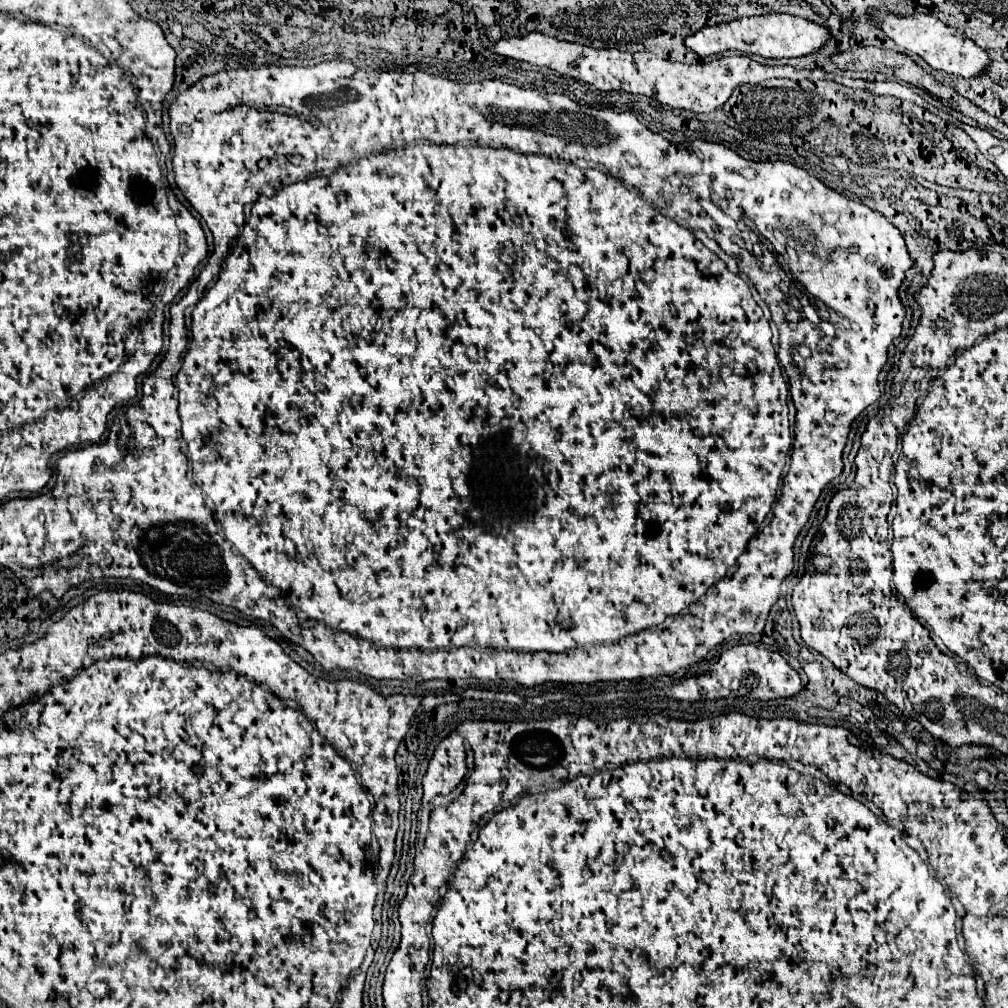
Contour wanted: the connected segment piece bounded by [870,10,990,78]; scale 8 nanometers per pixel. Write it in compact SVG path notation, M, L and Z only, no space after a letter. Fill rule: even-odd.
M876 10L876 12L870 12L870 18L900 48L922 56L936 70L958 74L958 76L964 76L964 78L972 78L972 76L982 74L982 70L986 70L988 64L990 64L988 54L982 48L978 48L972 40L966 40L964 34L950 32L954 28L942 24L940 20L936 20L930 14L914 12L910 16L896 16L896 14L886 12L886 10Z

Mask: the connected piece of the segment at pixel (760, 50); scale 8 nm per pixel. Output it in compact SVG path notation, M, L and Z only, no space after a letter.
M764 14L754 18L738 18L726 24L706 26L696 34L686 36L684 44L688 50L696 52L702 58L730 52L730 50L740 54L760 54L764 58L792 58L792 56L804 56L820 50L830 38L832 36L826 28L808 22L804 18L796 18L790 14Z

